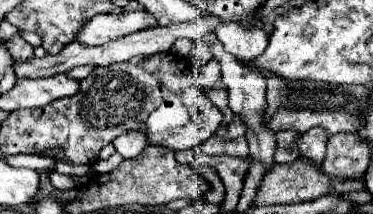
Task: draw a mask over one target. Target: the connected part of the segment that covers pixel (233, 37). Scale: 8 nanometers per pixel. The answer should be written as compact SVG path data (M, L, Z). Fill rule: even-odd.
M222 22L216 28L216 36L224 50L234 54L246 66L254 66L254 58L258 58L268 46L268 36L258 26L244 28L236 22Z

